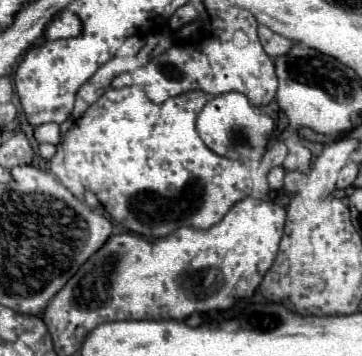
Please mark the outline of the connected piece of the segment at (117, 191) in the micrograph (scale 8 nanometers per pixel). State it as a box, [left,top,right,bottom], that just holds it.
[62,85,252,237]

